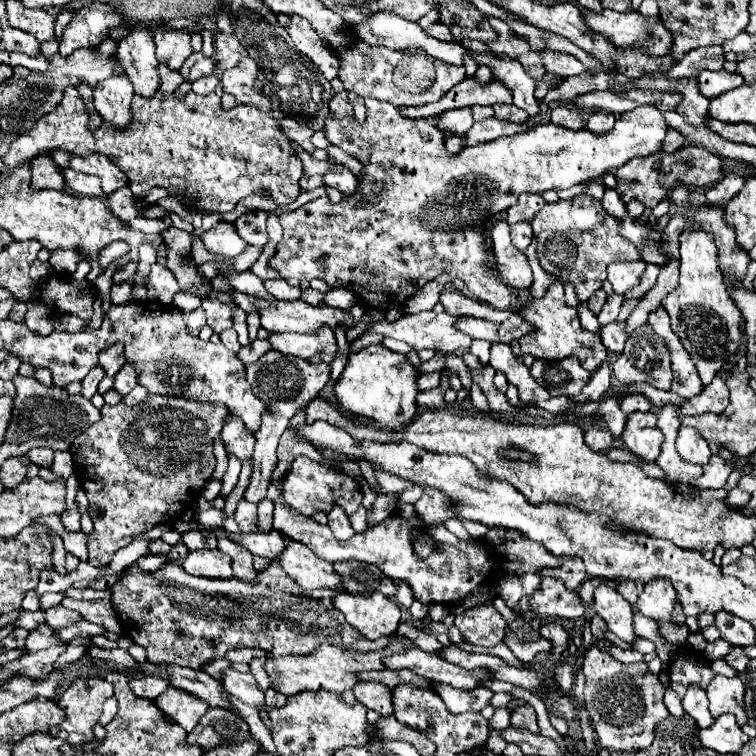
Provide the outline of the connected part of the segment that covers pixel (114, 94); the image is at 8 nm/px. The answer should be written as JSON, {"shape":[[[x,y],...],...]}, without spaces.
{"shape":[[[112,75],[94,87],[94,107],[102,119],[108,119],[116,127],[124,127],[124,123],[132,119],[128,113],[132,95],[132,81],[126,79],[126,75]]]}

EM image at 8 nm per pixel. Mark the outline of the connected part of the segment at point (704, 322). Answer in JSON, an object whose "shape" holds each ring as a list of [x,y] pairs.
{"shape":[[[686,229],[680,235],[680,259],[682,265],[678,287],[662,299],[662,305],[670,315],[672,331],[680,337],[686,351],[692,355],[702,383],[708,385],[716,371],[724,367],[724,363],[738,351],[742,343],[742,315],[720,279],[712,233],[702,229]]]}

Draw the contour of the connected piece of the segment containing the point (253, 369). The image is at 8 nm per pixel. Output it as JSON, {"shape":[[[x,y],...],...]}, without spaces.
{"shape":[[[268,351],[256,363],[246,365],[246,373],[248,373],[248,383],[252,385],[252,391],[256,391],[258,397],[264,395],[262,399],[268,403],[268,407],[272,407],[272,411],[268,411],[268,415],[264,415],[260,431],[254,435],[256,449],[252,455],[252,475],[250,475],[250,483],[244,494],[248,501],[258,503],[267,497],[270,477],[276,467],[276,445],[278,445],[280,435],[286,431],[288,421],[294,415],[296,407],[302,407],[302,405],[306,407],[306,403],[316,399],[316,395],[328,383],[330,365],[328,363],[312,365],[306,359],[300,359],[294,355],[284,355],[280,351]]]}

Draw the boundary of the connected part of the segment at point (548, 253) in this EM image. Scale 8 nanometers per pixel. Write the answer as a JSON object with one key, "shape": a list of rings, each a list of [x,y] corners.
{"shape":[[[576,195],[574,199],[560,199],[546,203],[542,211],[532,219],[534,235],[538,237],[538,261],[548,275],[566,279],[576,291],[578,301],[586,301],[602,289],[606,281],[606,269],[612,261],[638,261],[640,251],[634,243],[620,235],[620,219],[608,215],[602,203],[590,195]]]}

